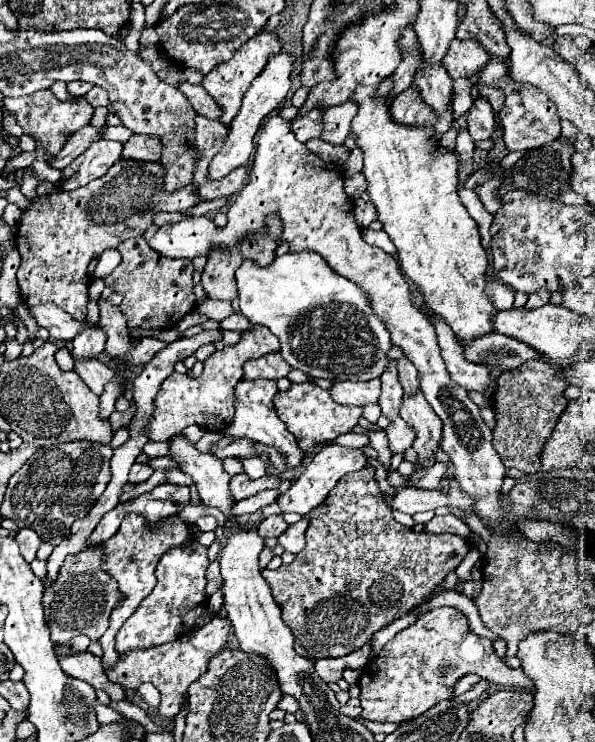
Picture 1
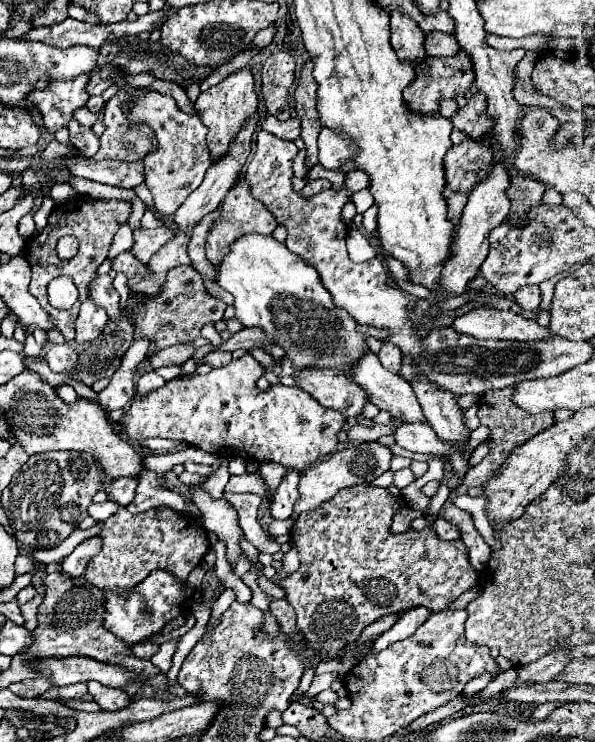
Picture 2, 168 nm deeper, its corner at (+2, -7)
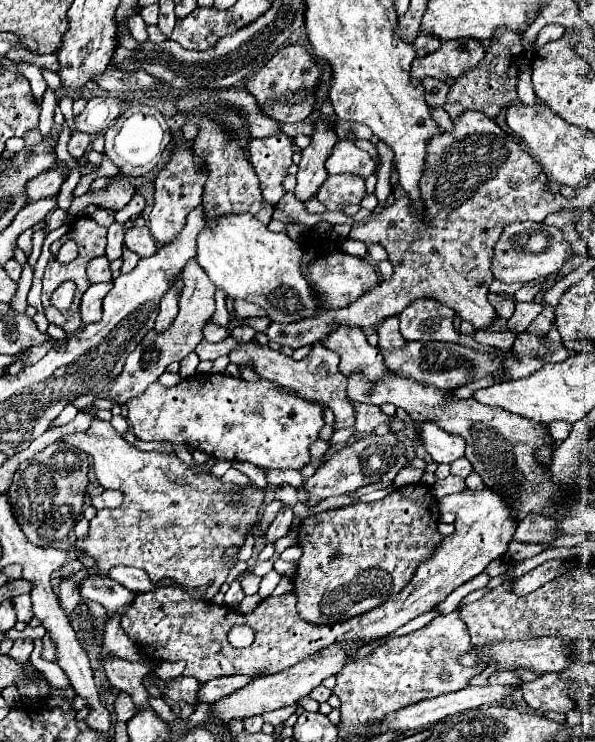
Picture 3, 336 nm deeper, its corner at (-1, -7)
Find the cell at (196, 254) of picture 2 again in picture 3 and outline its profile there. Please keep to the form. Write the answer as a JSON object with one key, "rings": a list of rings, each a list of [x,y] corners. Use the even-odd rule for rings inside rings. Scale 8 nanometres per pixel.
{"rings":[[[193,257],[185,269],[183,269],[183,295],[181,295],[181,309],[177,319],[173,321],[173,325],[165,331],[165,333],[147,333],[139,347],[127,357],[123,373],[115,379],[109,397],[119,403],[125,405],[129,399],[141,395],[151,383],[157,381],[157,377],[165,371],[165,367],[173,361],[181,361],[185,355],[189,355],[199,343],[201,343],[201,329],[203,325],[211,319],[213,311],[215,311],[215,285],[211,283],[211,279],[207,279],[207,273],[203,271],[203,267],[199,267],[197,259]]]}

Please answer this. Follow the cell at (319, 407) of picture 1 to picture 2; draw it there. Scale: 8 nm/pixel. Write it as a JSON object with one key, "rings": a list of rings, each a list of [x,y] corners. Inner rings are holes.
{"rings":[[[246,353],[242,359],[234,359],[226,367],[212,369],[206,375],[180,375],[168,381],[164,387],[150,391],[144,397],[134,397],[128,411],[124,413],[124,433],[132,443],[140,443],[148,437],[164,437],[186,441],[192,447],[198,447],[216,457],[242,457],[258,463],[276,461],[294,469],[308,469],[312,463],[322,461],[336,453],[338,431],[344,425],[344,417],[338,411],[326,409],[308,393],[298,387],[282,389],[256,389],[256,381],[262,375],[262,365]]]}

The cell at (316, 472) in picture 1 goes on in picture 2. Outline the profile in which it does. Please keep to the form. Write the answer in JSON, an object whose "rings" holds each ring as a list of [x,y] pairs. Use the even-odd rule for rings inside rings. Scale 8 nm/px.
{"rings":[[[378,441],[358,443],[358,445],[354,445],[354,449],[344,449],[344,451],[334,453],[326,461],[320,461],[320,463],[316,463],[316,465],[312,465],[306,471],[300,473],[300,483],[298,483],[300,497],[296,501],[294,511],[296,513],[312,511],[320,503],[332,499],[340,489],[348,489],[348,487],[354,487],[354,485],[374,481],[376,477],[380,477],[384,471],[390,469],[390,461],[392,461],[392,451]]]}

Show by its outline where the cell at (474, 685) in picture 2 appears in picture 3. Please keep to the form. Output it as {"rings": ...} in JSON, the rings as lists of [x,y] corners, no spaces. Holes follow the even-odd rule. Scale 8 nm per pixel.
{"rings":[[[495,671],[489,675],[489,685],[509,685],[509,683],[519,683],[519,677],[513,675],[511,671]]]}

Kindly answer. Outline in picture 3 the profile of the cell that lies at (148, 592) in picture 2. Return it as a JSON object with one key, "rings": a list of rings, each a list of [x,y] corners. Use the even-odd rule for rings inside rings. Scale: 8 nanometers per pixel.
{"rings":[[[89,575],[81,583],[81,597],[101,603],[109,617],[115,617],[115,615],[123,617],[127,613],[127,607],[137,597],[137,593],[109,577],[99,579],[95,575]]]}

